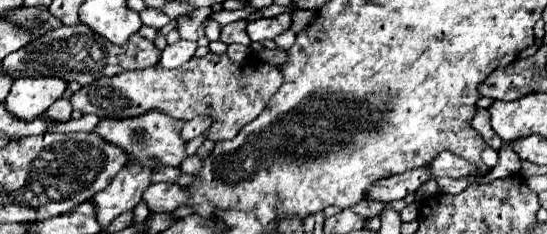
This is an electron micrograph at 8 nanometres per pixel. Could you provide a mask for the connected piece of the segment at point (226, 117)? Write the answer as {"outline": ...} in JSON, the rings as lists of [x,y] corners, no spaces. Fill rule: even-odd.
{"outline":[[[209,52],[203,58],[191,58],[181,68],[165,70],[161,64],[99,78],[97,82],[81,88],[69,100],[73,108],[99,118],[133,118],[149,110],[163,112],[177,120],[191,120],[195,116],[207,116],[213,120],[205,138],[229,140],[235,138],[241,126],[257,118],[265,108],[265,102],[281,86],[281,70],[273,64],[261,62],[257,56],[245,58],[245,62],[231,62],[227,54]]]}

